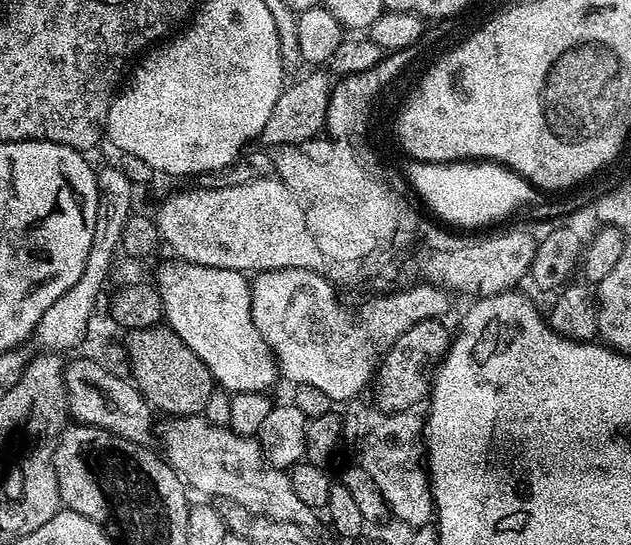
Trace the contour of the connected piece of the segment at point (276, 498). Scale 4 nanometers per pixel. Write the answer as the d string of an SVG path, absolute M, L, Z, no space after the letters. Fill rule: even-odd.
M202 414L198 415L184 415L182 417L167 417L162 421L163 424L158 424L157 427L157 439L163 442L163 447L167 452L165 452L166 458L169 460L172 467L179 472L184 484L188 488L196 487L199 491L204 491L205 494L211 495L207 497L229 497L233 501L237 501L241 505L245 505L245 509L249 509L252 513L252 516L263 517L266 516L268 519L276 519L277 521L289 521L290 523L295 523L298 527L310 528L311 524L311 515L313 515L312 508L306 507L301 501L297 501L297 493L293 493L293 485L291 484L290 474L286 470L273 467L270 463L267 462L262 447L259 445L258 438L252 437L250 435L238 435L235 431L231 430L230 426L223 425L223 427L218 427L215 423L206 423L203 420L204 416Z

